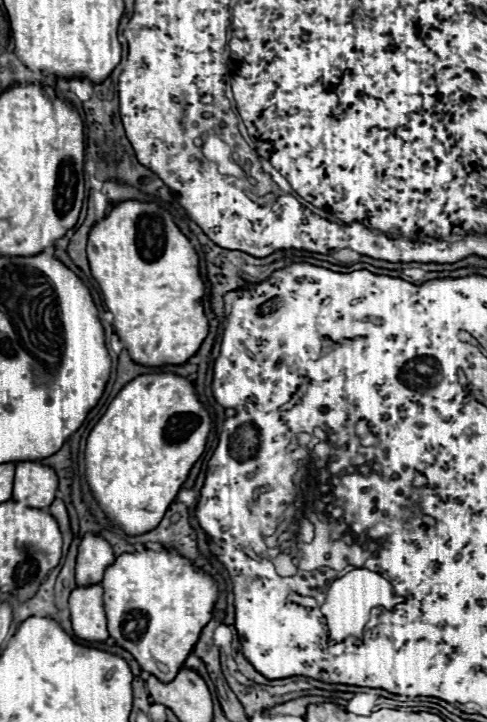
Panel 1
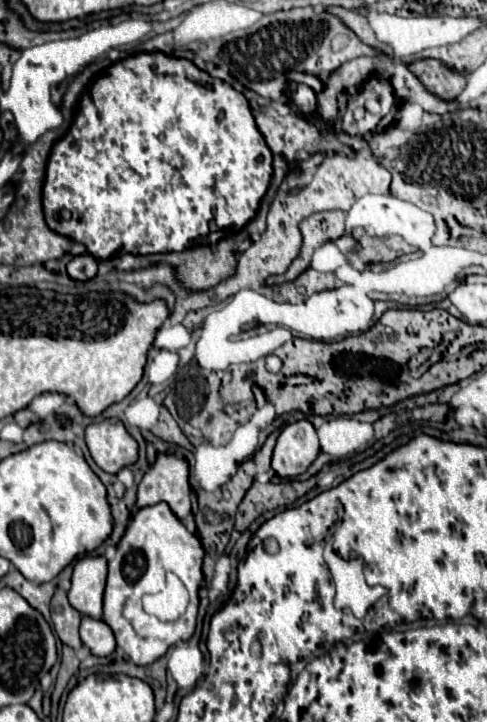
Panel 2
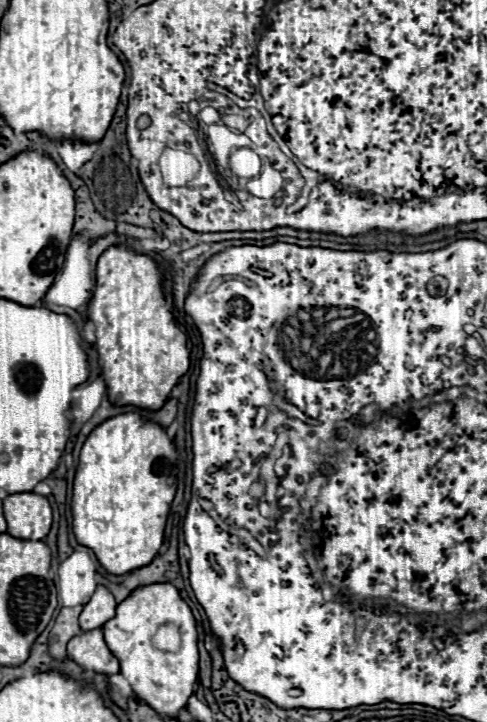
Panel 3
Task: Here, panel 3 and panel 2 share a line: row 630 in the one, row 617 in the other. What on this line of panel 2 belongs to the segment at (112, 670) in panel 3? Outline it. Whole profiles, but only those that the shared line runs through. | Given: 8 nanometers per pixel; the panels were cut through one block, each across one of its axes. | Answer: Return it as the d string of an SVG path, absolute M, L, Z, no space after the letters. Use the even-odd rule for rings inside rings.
M104 556L84 558L76 562L68 602L80 616L102 620L102 596L106 586L106 574L108 566Z

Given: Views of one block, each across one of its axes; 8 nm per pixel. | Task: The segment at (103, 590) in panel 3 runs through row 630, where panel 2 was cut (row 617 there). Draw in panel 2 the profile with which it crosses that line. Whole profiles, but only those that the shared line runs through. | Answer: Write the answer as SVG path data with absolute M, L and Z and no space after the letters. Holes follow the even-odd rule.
M88 616L82 618L80 624L80 640L94 656L110 656L116 650L116 640L106 622L90 620Z

